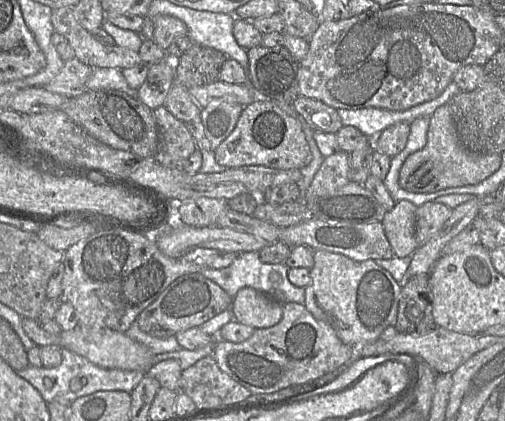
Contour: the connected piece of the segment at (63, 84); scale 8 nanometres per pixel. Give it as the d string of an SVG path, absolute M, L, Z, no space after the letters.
M74 57L64 63L61 71L46 86L34 88L45 88L66 98L77 97L87 91L86 82L92 70Z

